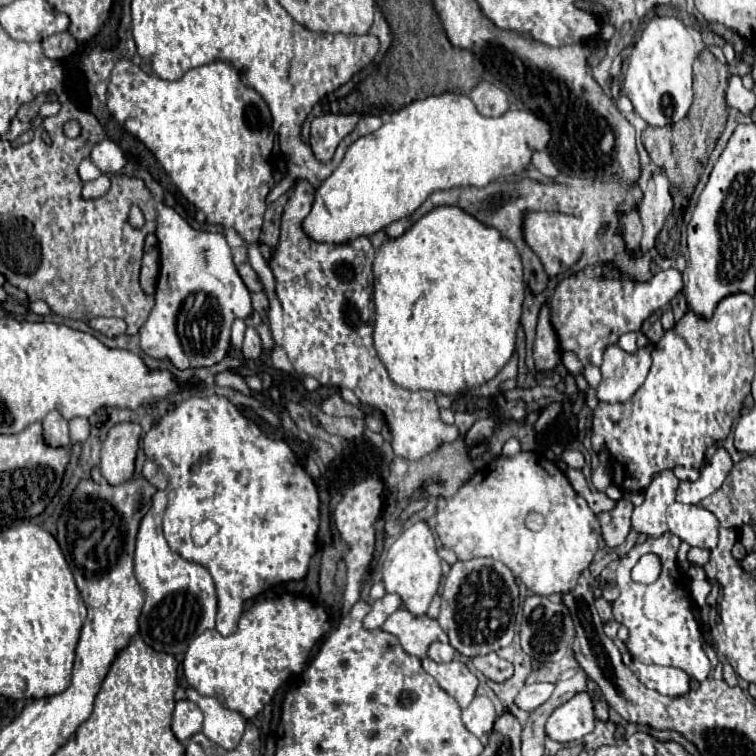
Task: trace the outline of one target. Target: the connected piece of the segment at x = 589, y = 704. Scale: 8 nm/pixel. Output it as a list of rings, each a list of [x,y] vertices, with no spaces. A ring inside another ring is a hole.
[[[587,692],[575,694],[569,702],[555,708],[545,724],[545,734],[555,742],[573,742],[581,740],[585,734],[593,732],[595,728],[595,712],[593,700]]]

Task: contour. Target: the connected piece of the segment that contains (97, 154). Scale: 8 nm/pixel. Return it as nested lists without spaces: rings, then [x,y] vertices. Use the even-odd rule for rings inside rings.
[[[103,140],[99,142],[93,150],[91,150],[91,162],[103,172],[103,174],[117,174],[123,166],[125,166],[125,154],[121,152],[121,148],[111,142],[111,140]]]

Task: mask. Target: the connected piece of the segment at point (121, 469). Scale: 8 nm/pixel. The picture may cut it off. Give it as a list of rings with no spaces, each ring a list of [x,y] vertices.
[[[123,422],[109,428],[101,448],[99,468],[111,486],[119,486],[133,476],[139,436],[141,426],[133,422]]]

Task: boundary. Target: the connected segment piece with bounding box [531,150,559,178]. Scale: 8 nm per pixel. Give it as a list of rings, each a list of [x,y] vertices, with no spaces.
[[[537,150],[537,152],[531,156],[531,164],[533,164],[541,174],[545,174],[545,176],[549,176],[549,178],[555,178],[555,176],[559,174],[559,170],[555,170],[555,166],[553,166],[553,162],[551,162],[551,158],[549,158],[549,154],[547,154],[545,150]]]

